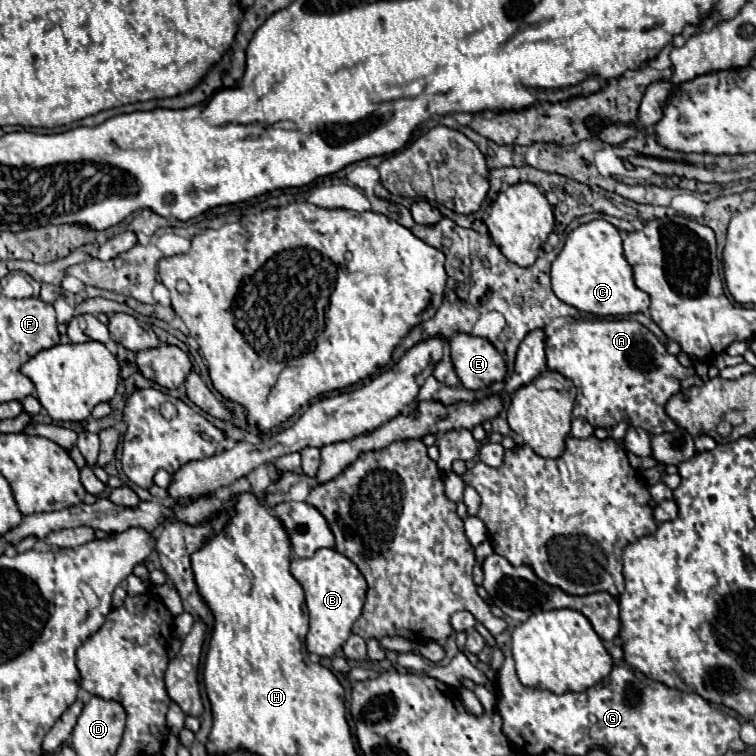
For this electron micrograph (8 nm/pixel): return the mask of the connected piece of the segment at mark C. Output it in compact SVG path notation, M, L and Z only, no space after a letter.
M604 219L582 223L568 233L566 243L550 269L554 295L592 315L600 317L624 317L632 313L648 313L650 297L636 287L630 263L622 253L622 239L614 225Z

